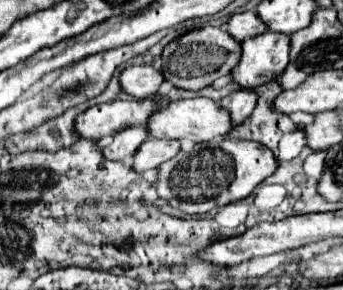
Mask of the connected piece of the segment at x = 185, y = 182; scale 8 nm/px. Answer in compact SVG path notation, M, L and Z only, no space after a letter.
M204 141L196 143L190 151L180 151L174 159L158 167L156 193L166 199L170 207L182 213L202 215L214 207L246 199L264 179L276 171L278 163L270 149L256 141Z

